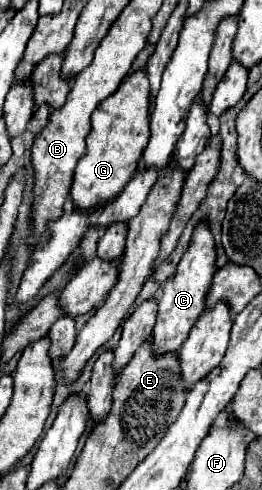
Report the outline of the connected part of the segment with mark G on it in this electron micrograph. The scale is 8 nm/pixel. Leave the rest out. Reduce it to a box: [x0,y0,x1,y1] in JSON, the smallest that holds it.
[70,68,150,210]

